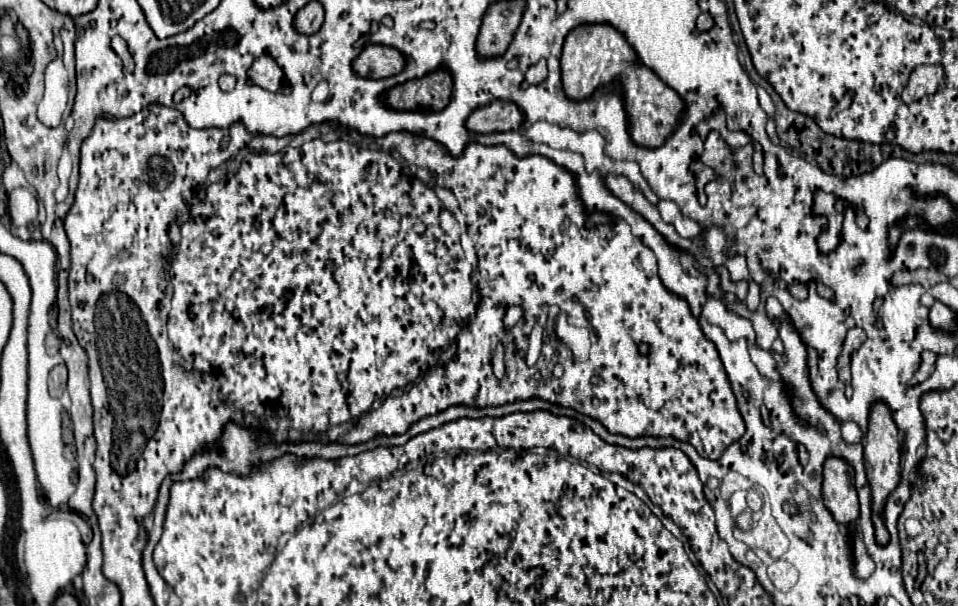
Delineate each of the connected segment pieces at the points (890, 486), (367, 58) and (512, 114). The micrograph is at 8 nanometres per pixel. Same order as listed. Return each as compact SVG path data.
M877 403L871 409L869 417L869 431L867 431L867 443L865 443L865 467L867 467L867 479L871 485L871 499L873 499L873 527L875 527L875 539L879 545L889 543L889 531L883 523L883 509L887 497L895 491L895 487L901 481L901 451L899 451L899 431L895 427L895 421L891 417L891 411L885 403Z
M367 45L353 61L353 71L359 77L367 79L391 77L403 71L403 67L405 67L405 57L397 49L385 45Z
M493 101L485 107L475 109L465 127L471 133L495 133L495 131L519 131L523 125L523 113L515 103Z

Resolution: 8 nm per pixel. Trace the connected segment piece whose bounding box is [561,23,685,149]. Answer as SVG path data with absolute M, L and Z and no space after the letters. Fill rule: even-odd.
M607 23L579 25L565 37L561 53L561 81L563 91L571 101L591 99L599 87L615 83L623 95L629 135L635 145L647 149L655 149L665 143L665 139L677 127L679 117L685 109L683 99L671 87L667 87L649 67L641 65L623 33Z

